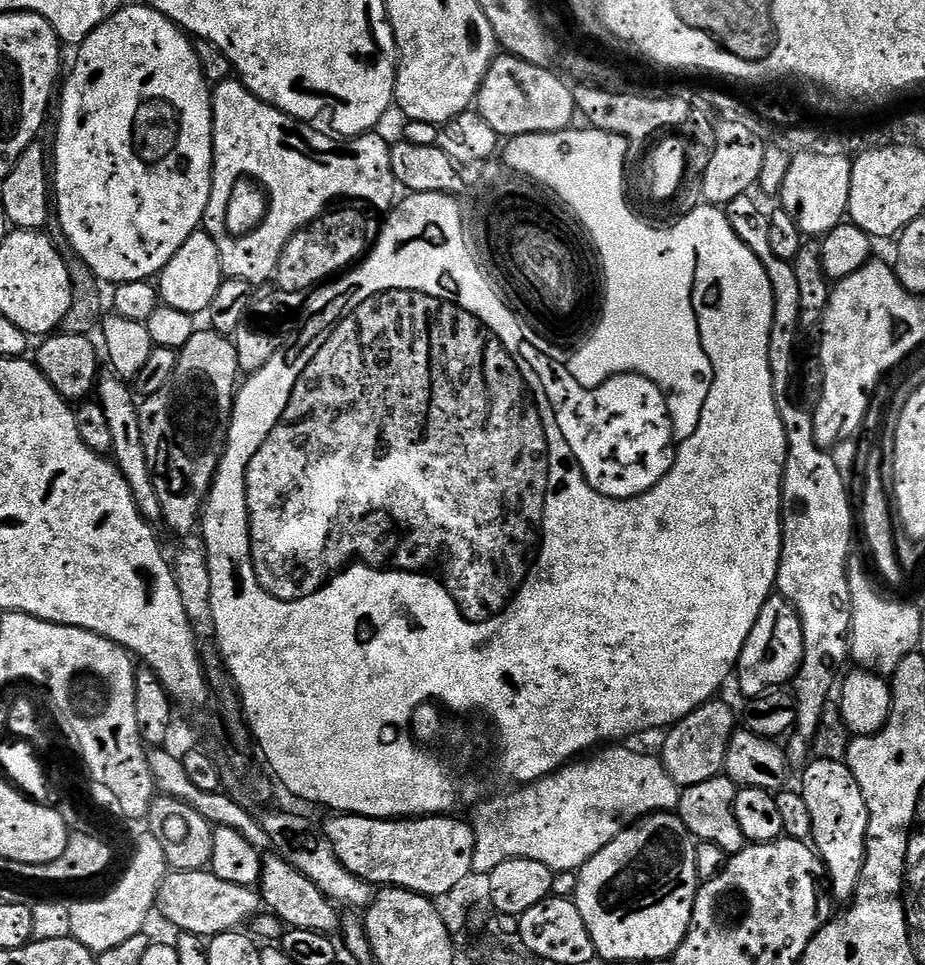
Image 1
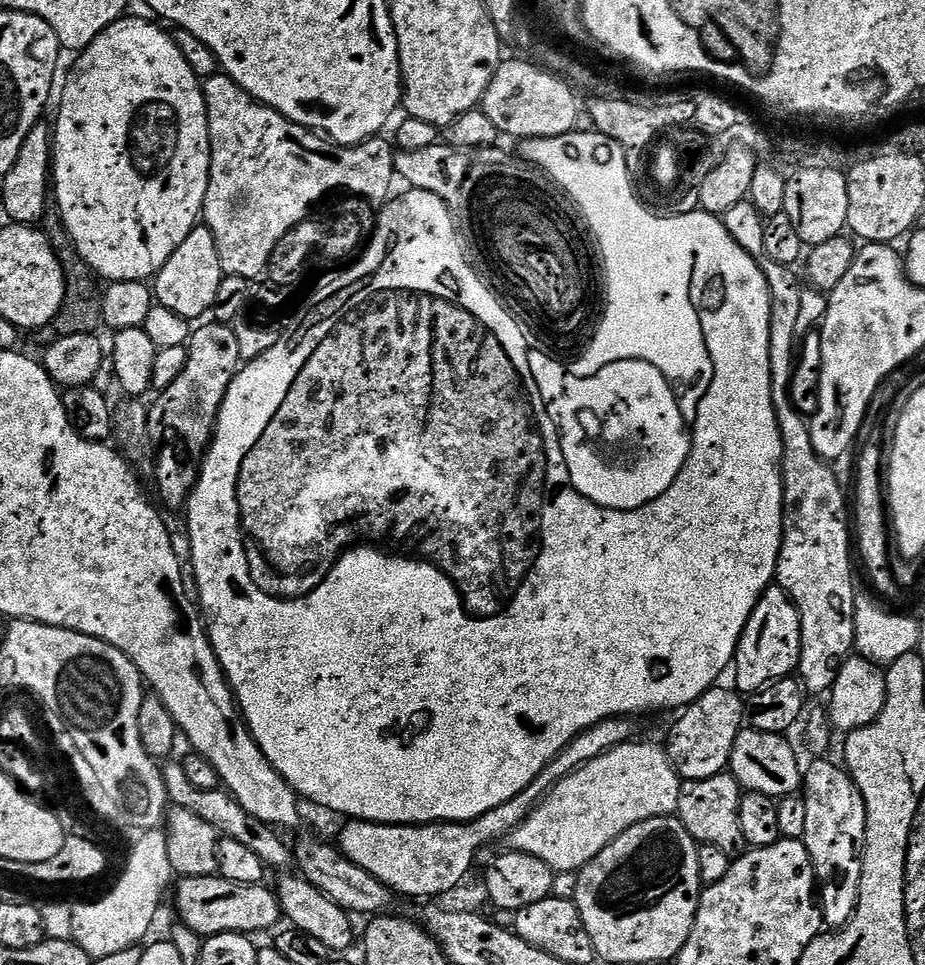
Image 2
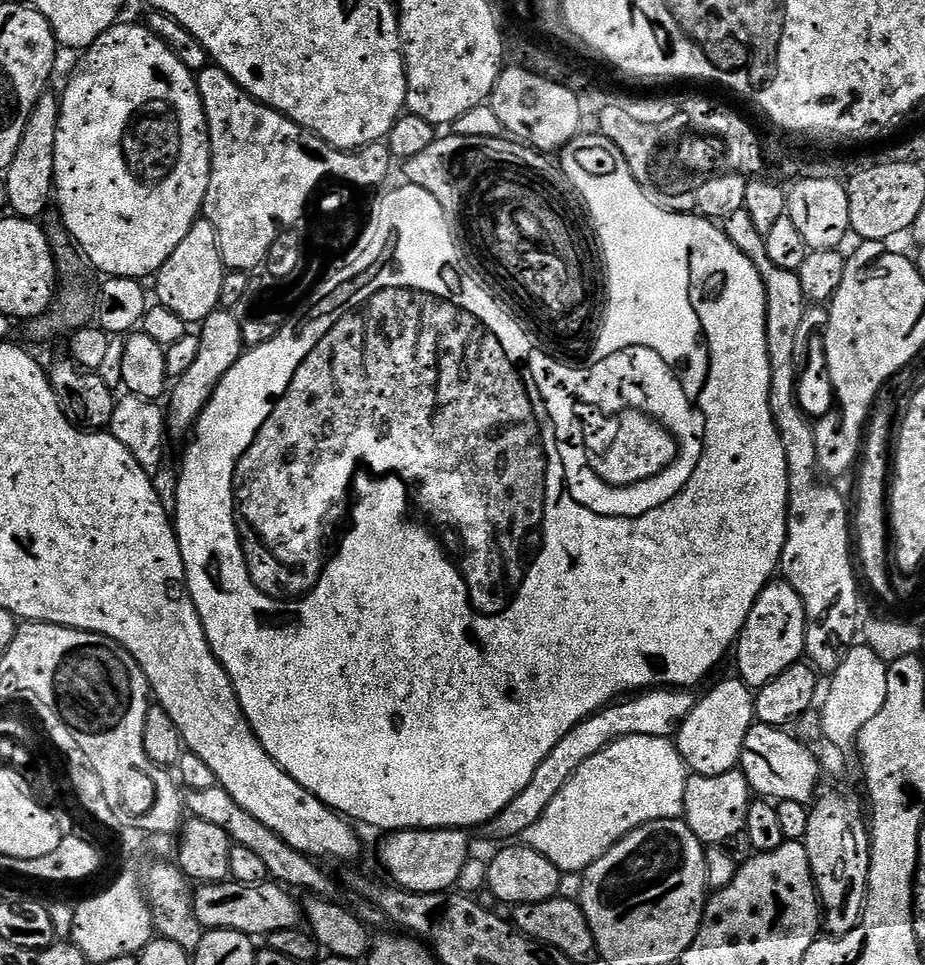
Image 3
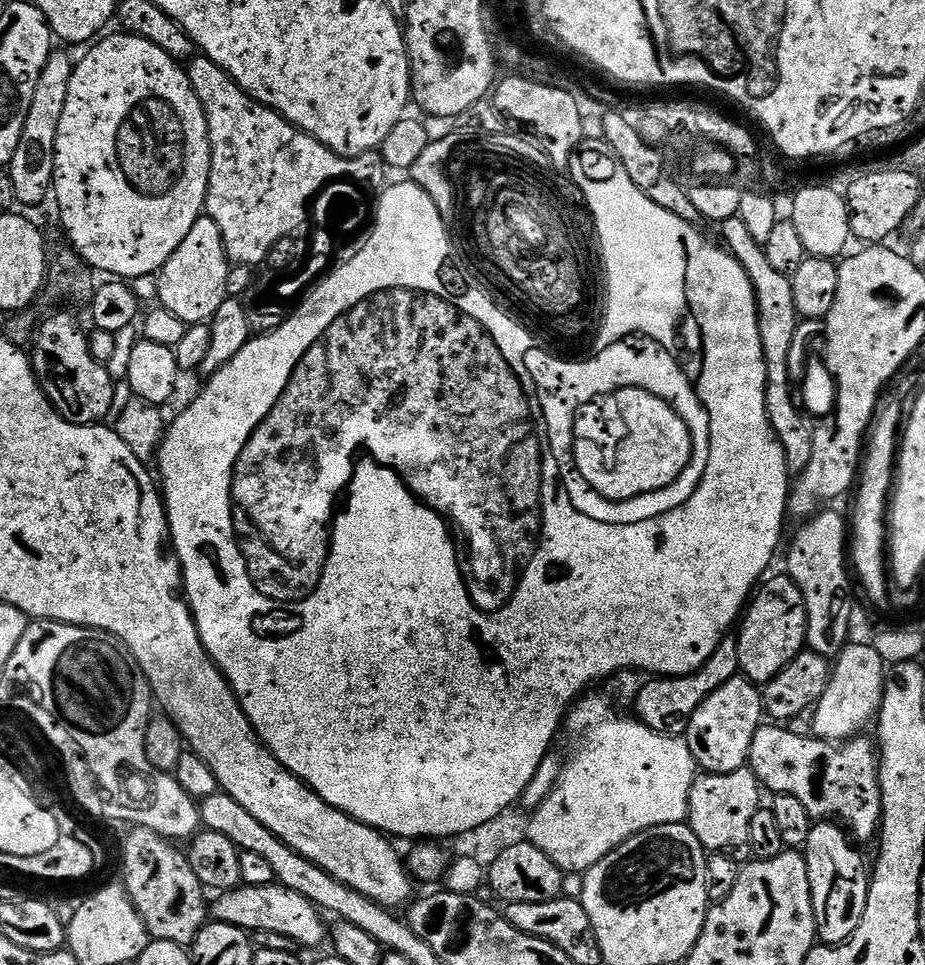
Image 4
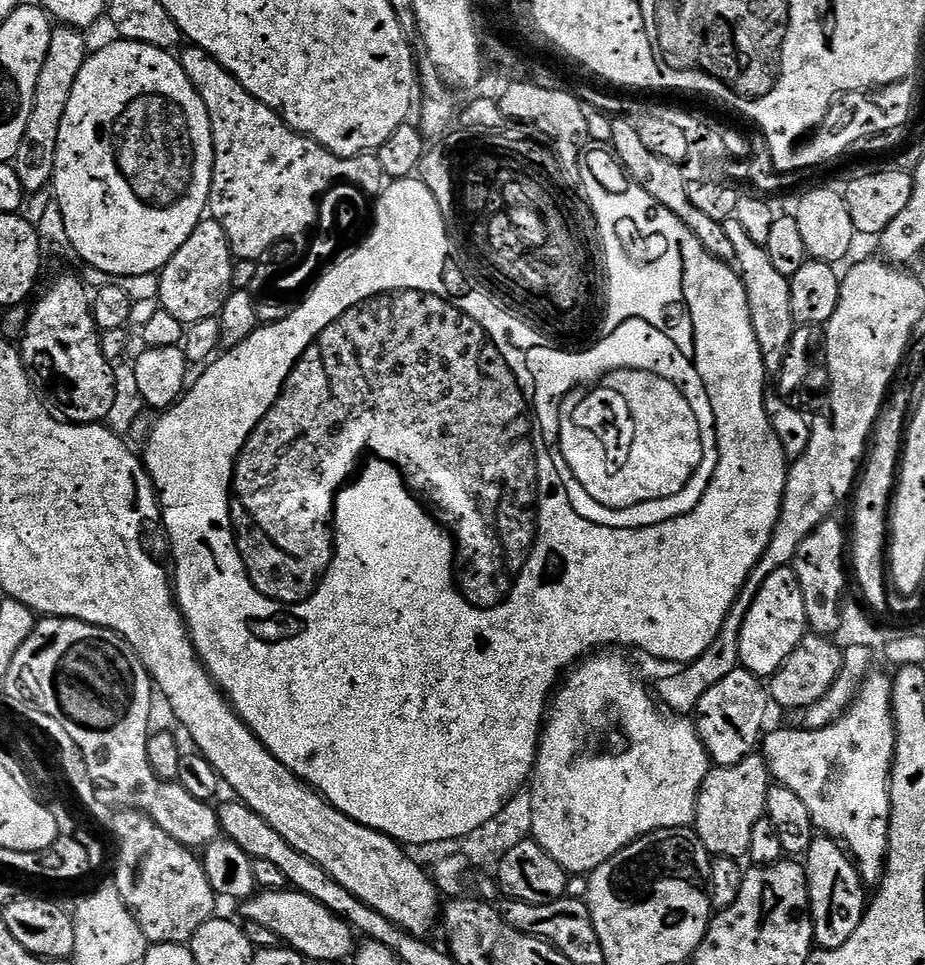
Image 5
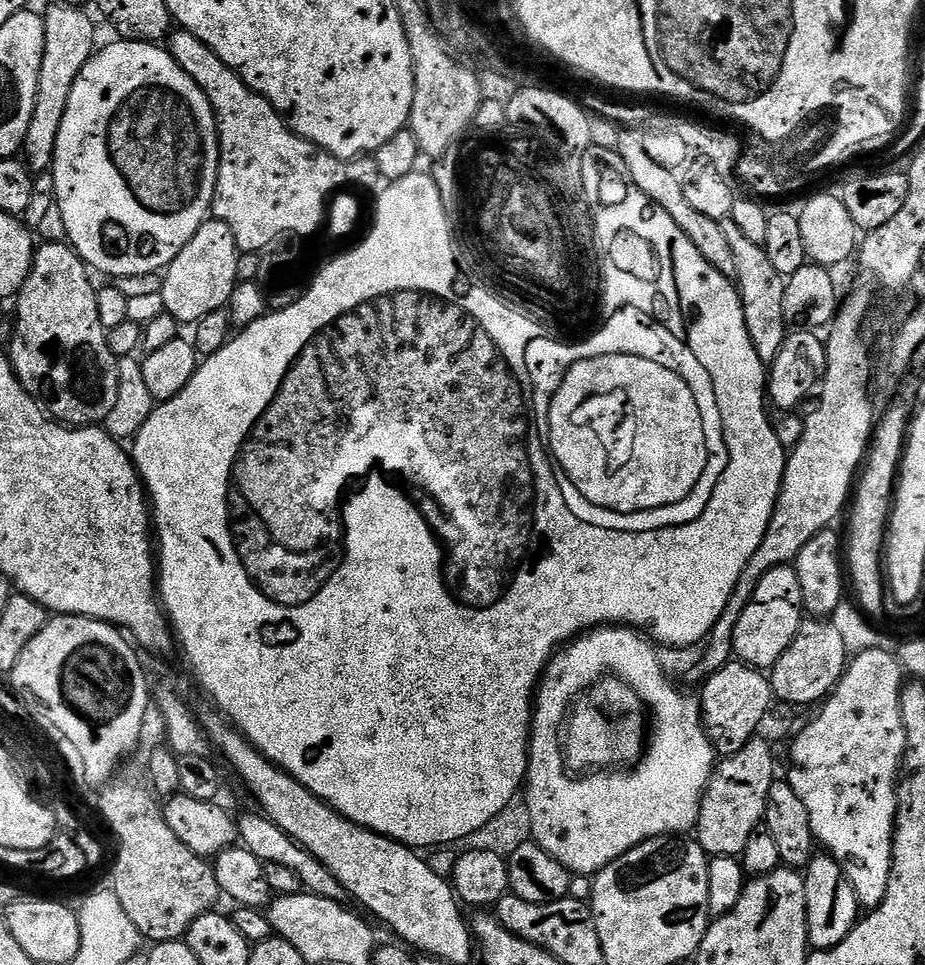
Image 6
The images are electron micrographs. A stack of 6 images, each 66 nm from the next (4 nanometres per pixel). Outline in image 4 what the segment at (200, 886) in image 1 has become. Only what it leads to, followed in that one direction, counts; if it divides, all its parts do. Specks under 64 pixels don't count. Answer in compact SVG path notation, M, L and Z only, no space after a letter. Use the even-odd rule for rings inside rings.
M280 883L267 884L266 886L250 886L244 884L229 892L221 892L215 897L210 912L219 923L229 924L243 928L249 934L269 932L280 934L293 941L301 948L316 948L326 940L325 917L316 905L311 904L302 894L294 894Z

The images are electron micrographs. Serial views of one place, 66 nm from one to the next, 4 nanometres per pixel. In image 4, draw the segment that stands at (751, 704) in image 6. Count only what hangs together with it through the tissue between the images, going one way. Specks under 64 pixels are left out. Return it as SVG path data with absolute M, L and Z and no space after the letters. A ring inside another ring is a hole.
M747 676L734 677L726 686L718 686L690 718L686 739L690 754L696 759L697 769L705 773L730 774L748 764L750 742L762 726L760 719L765 719L764 698L761 689L753 684Z

